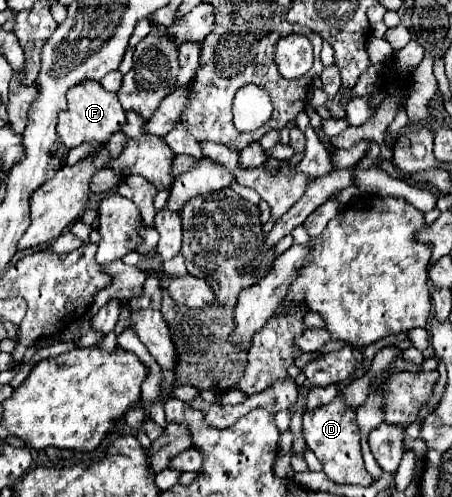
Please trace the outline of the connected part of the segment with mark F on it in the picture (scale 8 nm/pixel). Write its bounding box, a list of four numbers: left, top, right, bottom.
[57,81,125,149]

